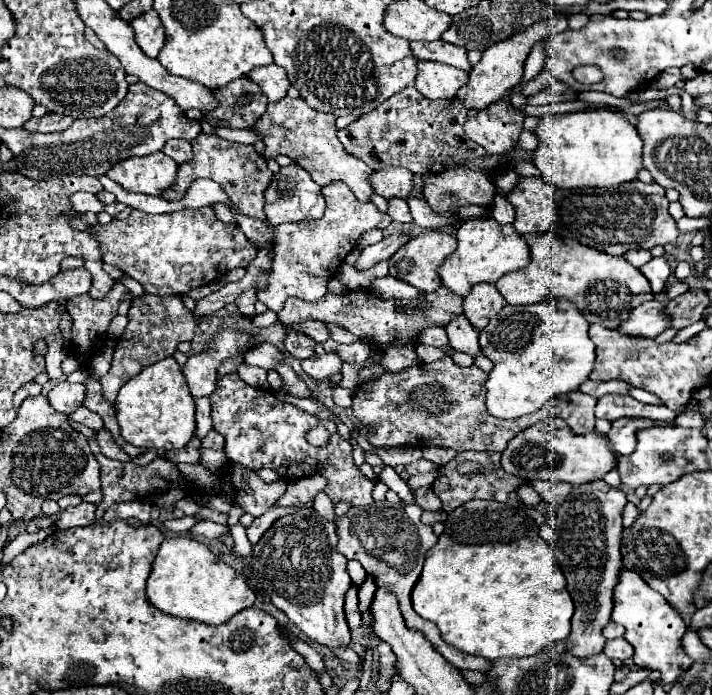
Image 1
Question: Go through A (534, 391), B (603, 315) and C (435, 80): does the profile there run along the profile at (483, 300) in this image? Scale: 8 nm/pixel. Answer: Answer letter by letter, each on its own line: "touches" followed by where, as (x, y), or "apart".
A: touches (493, 316)
B: touches (500, 293)
C: apart

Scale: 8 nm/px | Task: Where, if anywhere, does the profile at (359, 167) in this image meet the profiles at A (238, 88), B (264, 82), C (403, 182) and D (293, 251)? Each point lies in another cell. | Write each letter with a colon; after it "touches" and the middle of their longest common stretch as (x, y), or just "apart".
A: touches (259, 116)
B: touches (278, 99)
C: touches (371, 182)
D: touches (349, 189)

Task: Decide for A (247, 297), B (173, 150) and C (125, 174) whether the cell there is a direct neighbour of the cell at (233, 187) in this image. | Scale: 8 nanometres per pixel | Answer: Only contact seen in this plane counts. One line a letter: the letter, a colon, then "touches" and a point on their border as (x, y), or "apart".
A: apart
B: touches (192, 157)
C: touches (173, 182)

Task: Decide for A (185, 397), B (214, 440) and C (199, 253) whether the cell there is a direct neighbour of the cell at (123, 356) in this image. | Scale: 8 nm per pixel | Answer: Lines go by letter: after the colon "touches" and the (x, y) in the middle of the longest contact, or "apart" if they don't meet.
A: touches (137, 374)
B: apart
C: touches (165, 295)

